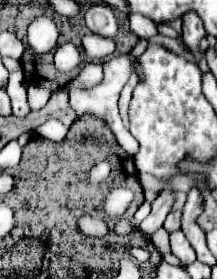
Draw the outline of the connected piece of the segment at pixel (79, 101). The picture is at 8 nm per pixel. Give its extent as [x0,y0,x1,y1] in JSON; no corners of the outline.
[66,55,138,155]

